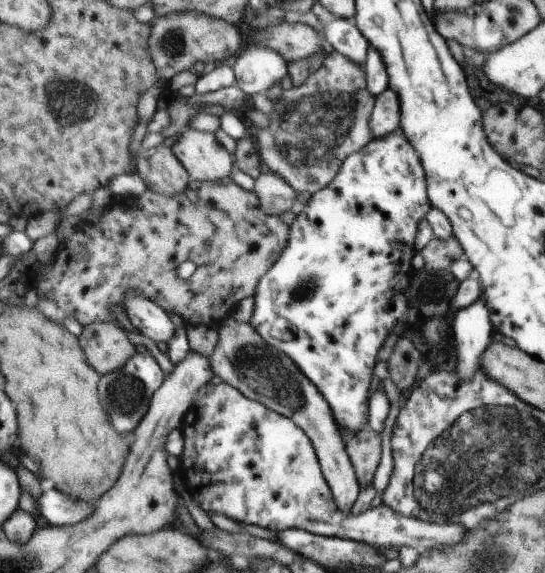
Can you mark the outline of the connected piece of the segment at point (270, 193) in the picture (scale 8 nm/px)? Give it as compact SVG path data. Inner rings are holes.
M264 168L253 181L251 191L260 202L260 209L270 216L279 216L283 211L288 211L296 201L292 187Z

